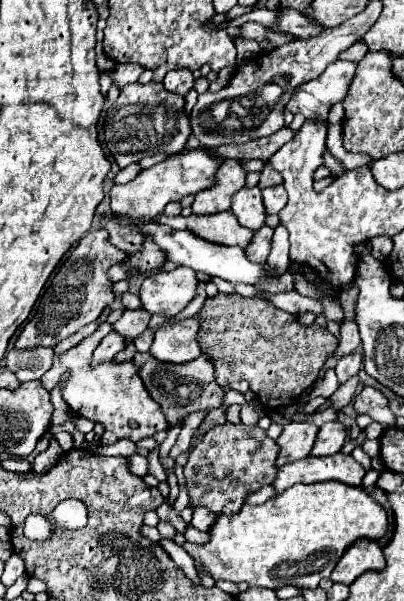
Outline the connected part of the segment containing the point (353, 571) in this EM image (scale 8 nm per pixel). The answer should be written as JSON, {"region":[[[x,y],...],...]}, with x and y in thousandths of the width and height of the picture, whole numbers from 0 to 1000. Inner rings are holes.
{"region":[[[896,897],[881,910],[866,910],[842,930],[842,937],[822,950],[822,970],[866,973],[876,970],[901,950],[946,950],[950,947],[950,923],[936,903]]]}

